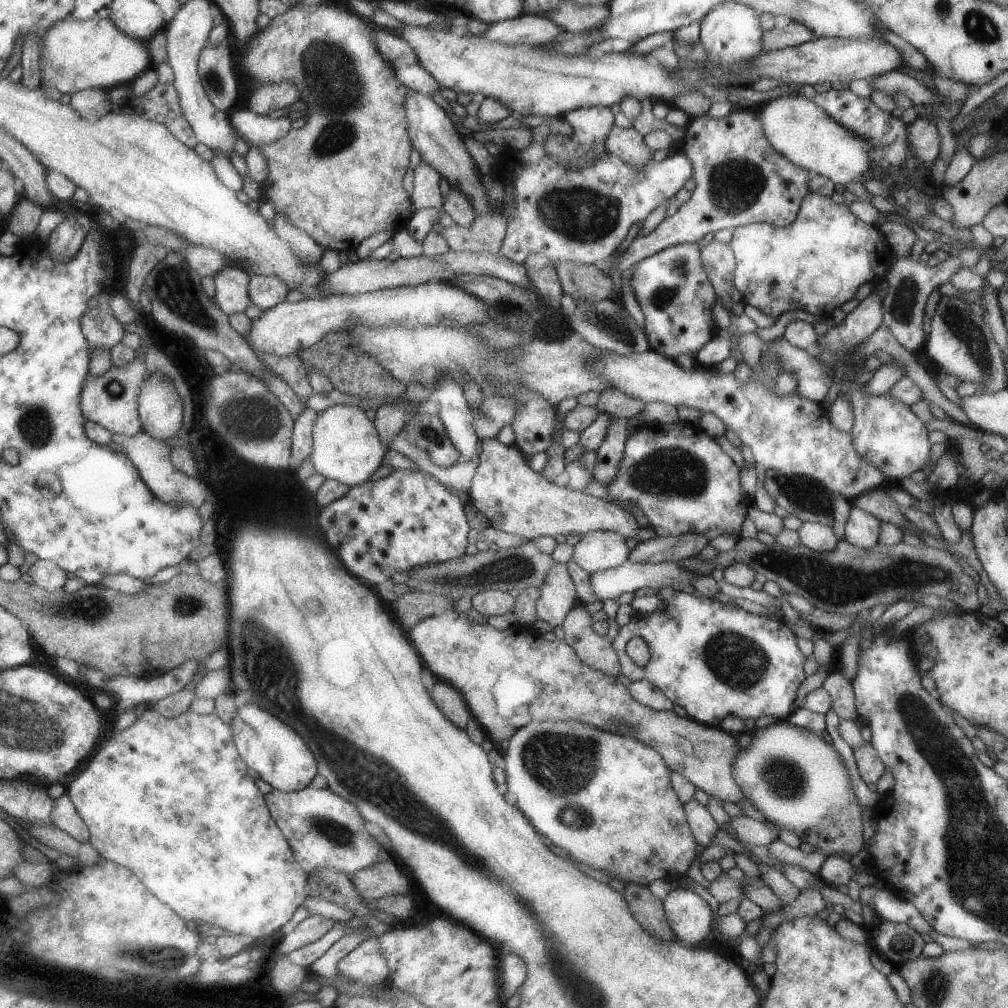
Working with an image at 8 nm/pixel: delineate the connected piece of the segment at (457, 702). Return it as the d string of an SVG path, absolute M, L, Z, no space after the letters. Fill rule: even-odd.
M435 679L432 700L438 710L458 728L466 730L467 722L471 720L471 711L464 701L463 695L452 684Z

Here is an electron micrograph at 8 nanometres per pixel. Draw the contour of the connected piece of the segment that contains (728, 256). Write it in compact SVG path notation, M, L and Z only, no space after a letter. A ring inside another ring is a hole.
M712 240L701 248L701 260L708 279L722 304L732 308L736 262L730 244Z

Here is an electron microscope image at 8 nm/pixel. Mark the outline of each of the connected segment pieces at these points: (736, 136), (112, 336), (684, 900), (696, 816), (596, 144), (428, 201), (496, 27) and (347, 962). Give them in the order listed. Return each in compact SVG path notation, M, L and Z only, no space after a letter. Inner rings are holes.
M736 106L729 116L723 118L712 118L709 115L698 116L691 118L685 131L685 137L680 143L680 147L694 168L692 178L696 181L696 188L692 192L692 198L682 204L674 216L664 218L653 232L636 237L622 254L614 253L602 264L599 264L600 270L607 273L608 267L616 266L621 273L644 258L657 254L660 250L666 250L666 248L678 244L697 243L704 236L716 233L721 229L734 230L737 227L755 223L769 223L778 227L786 227L797 220L801 204L811 192L808 187L811 173L806 168L792 164L770 145L762 127L762 120L758 118L756 111L746 106Z
M107 290L101 294L99 306L86 310L86 314L81 320L84 337L90 344L90 352L96 348L111 350L122 341L125 334L122 324L114 318L114 314L110 310L108 294Z
M679 887L662 902L668 922L680 942L692 947L708 944L715 916L705 899L691 889Z
M692 797L683 807L695 841L704 848L710 846L712 838L719 829L713 814L710 814L710 811L695 797Z
M584 106L576 108L564 114L563 119L569 123L573 130L570 137L553 133L546 138L544 152L558 164L568 165L568 168L582 168L582 166L592 164L602 158L602 154L607 151L606 138L614 126L615 115L608 106Z
M423 161L414 170L414 192L410 196L413 209L441 208L443 197L440 190L442 176Z
M528 13L514 19L491 24L480 38L500 44L546 46L554 44L564 28L558 27L550 18Z
M379 937L365 938L348 956L337 962L338 970L355 984L378 984L389 979L389 966L379 947Z

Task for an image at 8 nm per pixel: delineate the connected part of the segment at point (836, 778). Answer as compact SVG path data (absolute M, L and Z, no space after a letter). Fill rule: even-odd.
M787 720L755 728L747 748L740 748L732 765L736 784L778 829L788 829L801 842L812 844L825 857L851 854L866 848L862 835L863 807L858 803L844 759L822 734L800 728ZM792 784L796 784L792 802Z

